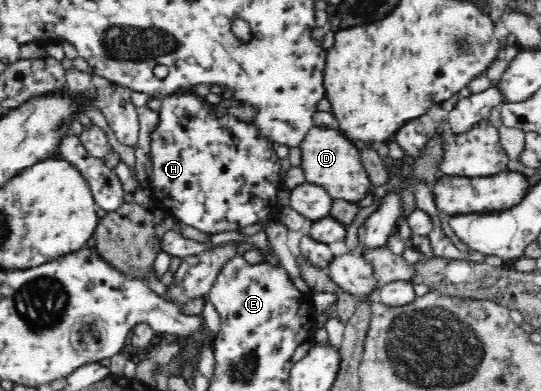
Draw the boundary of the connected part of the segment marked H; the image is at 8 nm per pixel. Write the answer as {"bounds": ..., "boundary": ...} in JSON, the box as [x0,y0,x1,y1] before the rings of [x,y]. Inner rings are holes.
{"bounds":[148,91,281,235],"boundary":[[[190,91],[169,95],[162,99],[159,122],[151,135],[152,175],[148,187],[153,200],[176,220],[209,235],[256,225],[281,209],[278,199],[281,164],[272,146],[258,137],[254,124],[221,112]]]}

